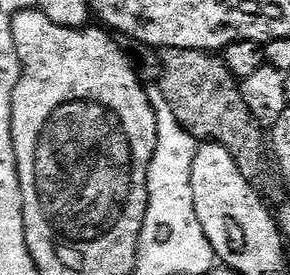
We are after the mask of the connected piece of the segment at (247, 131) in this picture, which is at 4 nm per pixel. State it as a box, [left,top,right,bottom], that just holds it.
[157,48,269,185]

